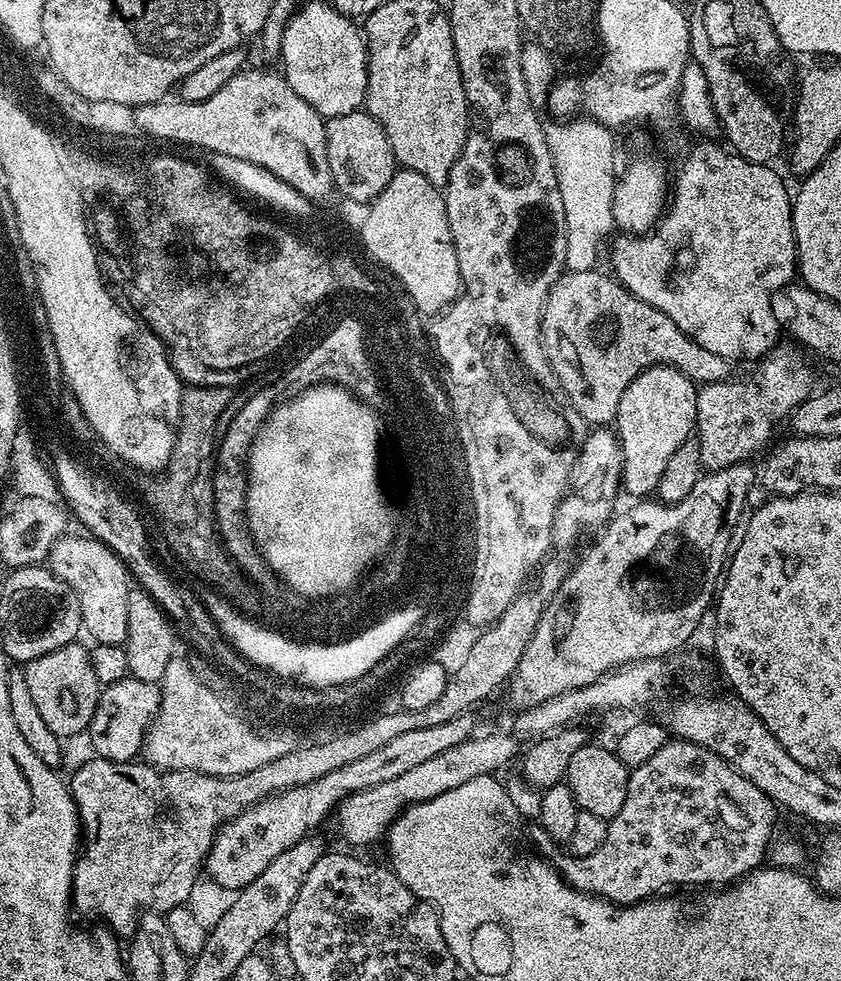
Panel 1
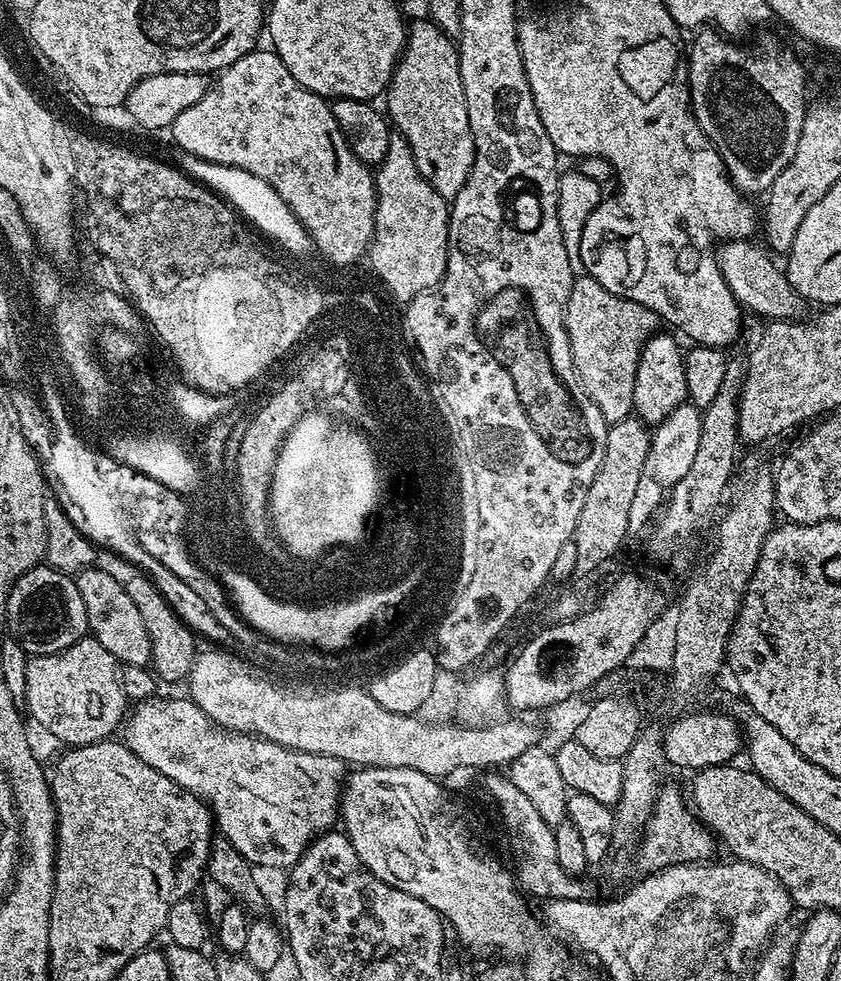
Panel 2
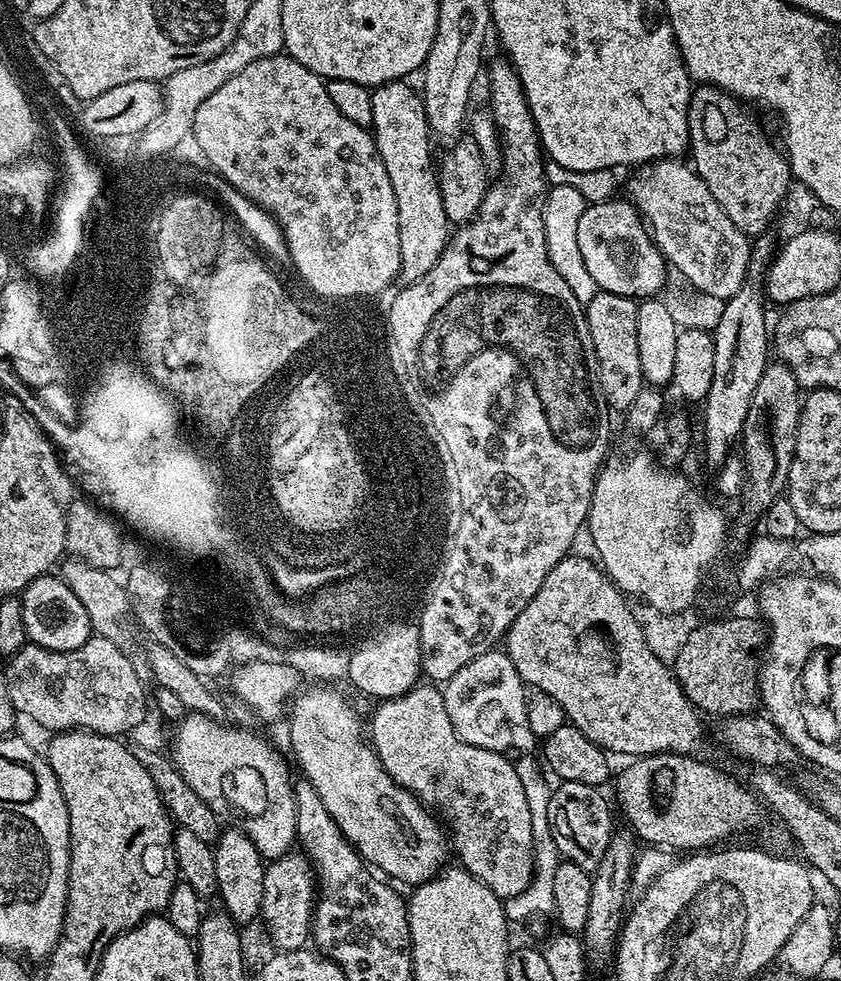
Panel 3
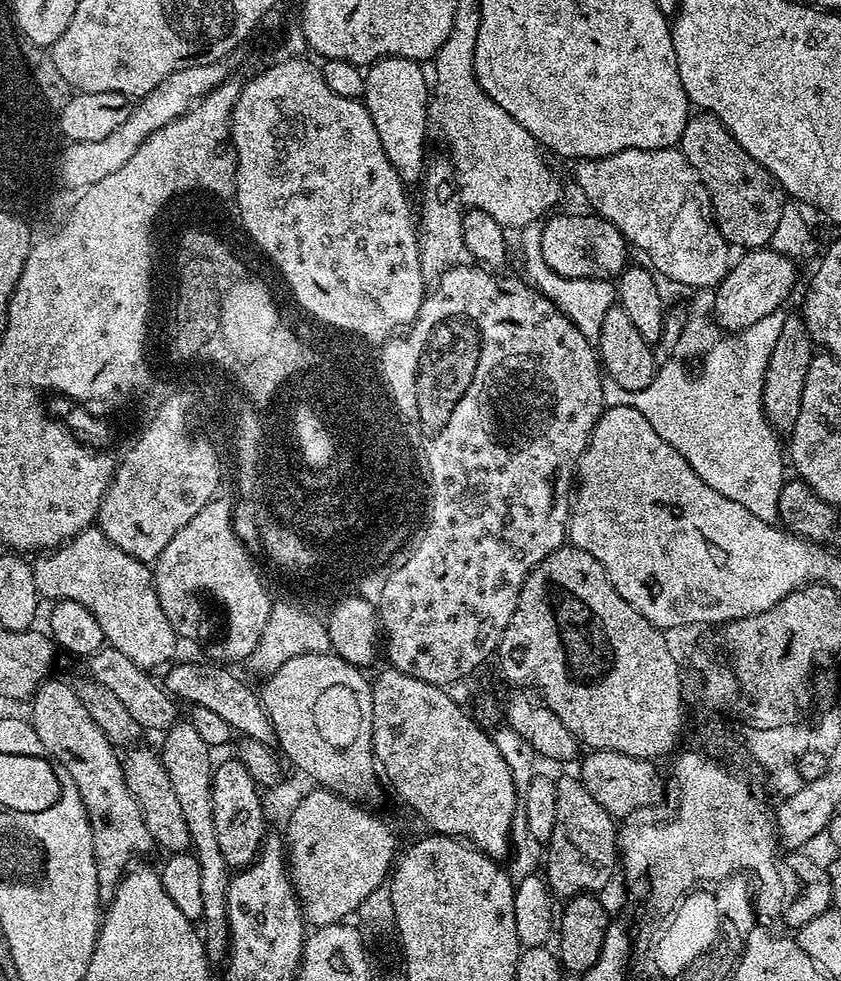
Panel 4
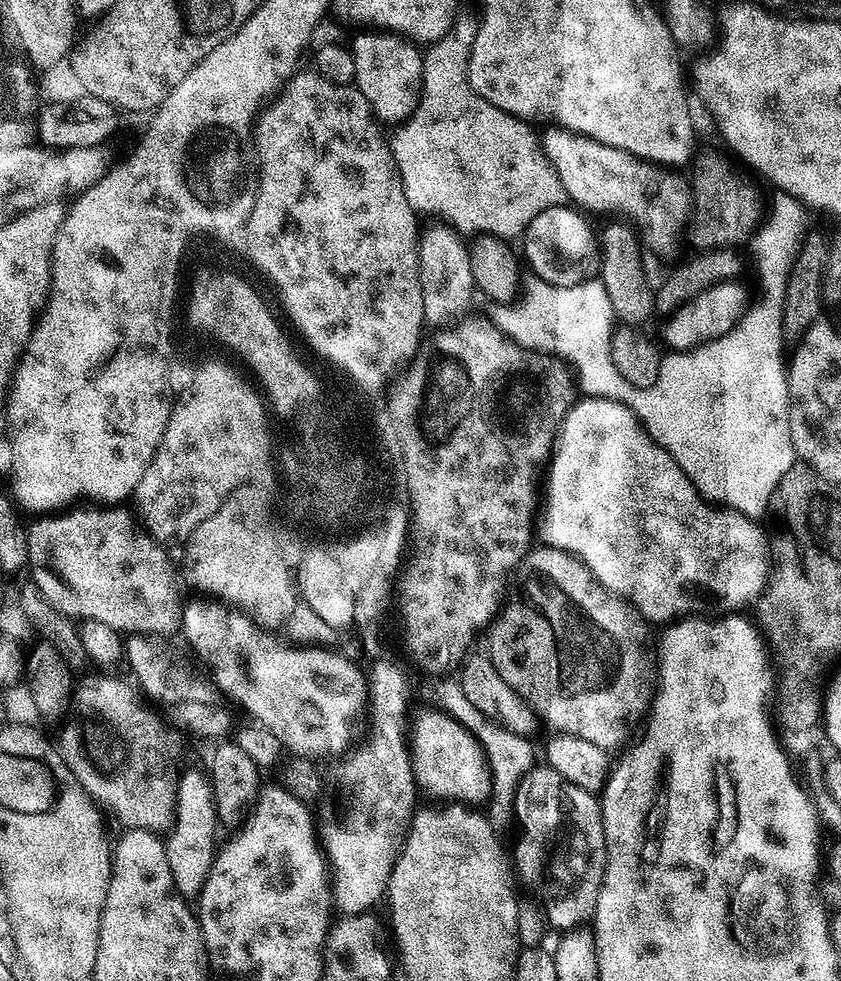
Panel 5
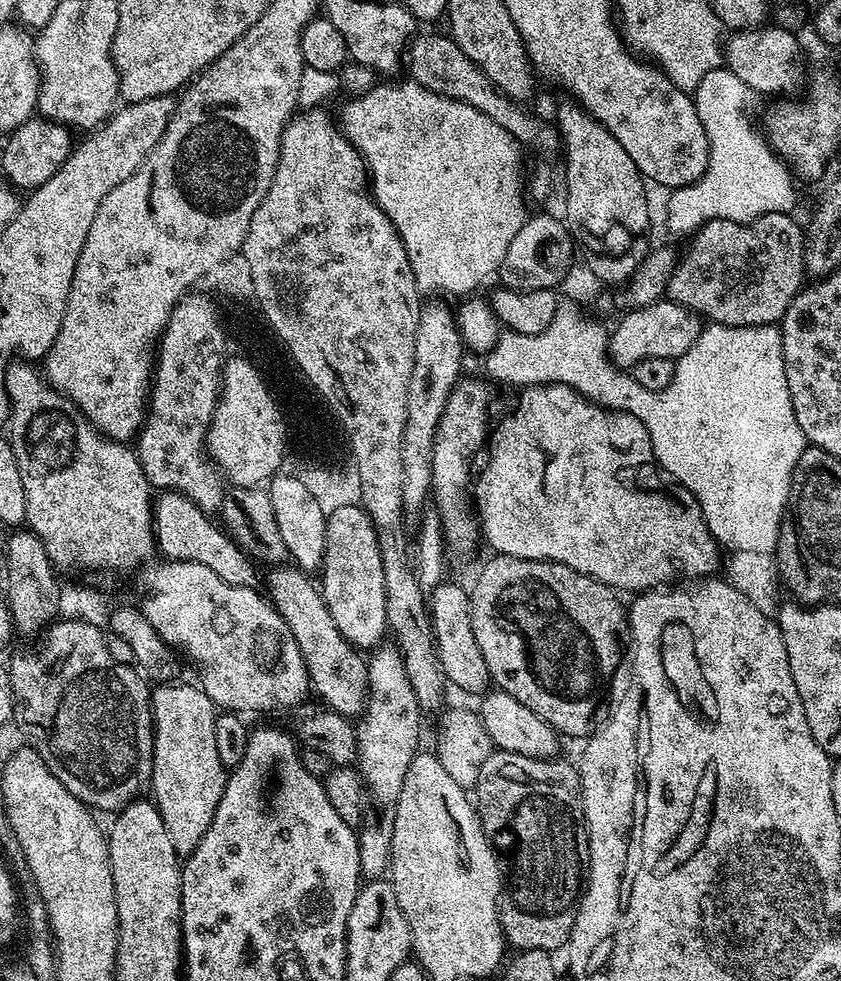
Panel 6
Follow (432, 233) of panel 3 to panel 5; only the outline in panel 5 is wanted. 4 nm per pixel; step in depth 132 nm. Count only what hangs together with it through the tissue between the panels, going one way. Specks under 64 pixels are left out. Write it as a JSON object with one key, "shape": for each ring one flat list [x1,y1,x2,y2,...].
{"shape":[[364,30,350,41,354,54,354,74,356,75,354,87,366,98,372,107,372,115,381,125,399,126,409,120,420,101,420,87,424,81,424,58,421,49,413,41,387,30]]}

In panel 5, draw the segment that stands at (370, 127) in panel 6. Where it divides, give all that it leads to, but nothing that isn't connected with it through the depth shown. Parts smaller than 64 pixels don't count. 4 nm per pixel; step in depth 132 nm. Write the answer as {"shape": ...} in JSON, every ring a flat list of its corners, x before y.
{"shape":[[461,15,452,21,452,28,446,30,446,34,442,34,442,38,438,38,432,44,427,45,426,51,423,53,424,58,424,81,420,87,420,101,414,110,414,114,409,120,404,121,395,129,396,132,390,136,390,147,392,157,396,163,396,170,400,175,402,190,406,196,406,202,417,214,441,216,441,221,446,222,447,227,455,230,461,237,475,238,482,236,496,236,499,240,507,240,509,242,523,237,524,231,530,226,530,222,534,222,534,218,538,218,538,214,542,214,542,210,550,210,551,208,559,208,565,203,564,187,562,182,558,182,558,174,550,166,548,160,544,156,544,150,540,146,537,133,531,132,529,125,517,118,506,114,506,110,498,110,498,106,494,106,490,102,486,102,486,98,482,98,474,90,474,86,470,86,468,81,468,59,470,58,470,50,474,46,474,38,476,37,476,29,478,27,475,19]]}

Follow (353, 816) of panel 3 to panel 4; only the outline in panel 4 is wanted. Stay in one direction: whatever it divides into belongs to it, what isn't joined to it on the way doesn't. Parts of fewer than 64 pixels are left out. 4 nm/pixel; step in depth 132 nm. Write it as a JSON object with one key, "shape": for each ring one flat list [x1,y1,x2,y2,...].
{"shape":[[331,651,320,653,308,653,301,656,291,658,276,673,270,675,263,681,264,692,262,688,262,699,264,701,264,709,268,712,270,722,276,731,276,744,279,751,286,757,287,763,297,768,300,772,305,772,308,776,316,779,315,783,322,788,328,788,332,792,337,792,339,796,346,797,347,800,357,802,368,802,364,800,376,800,380,796,380,788,376,785,376,772,378,776,378,768,374,763,372,755,372,686,369,677,364,677,365,673,361,669,356,668,352,664,347,664,341,656,333,654]]}

